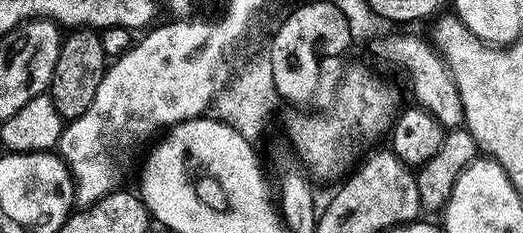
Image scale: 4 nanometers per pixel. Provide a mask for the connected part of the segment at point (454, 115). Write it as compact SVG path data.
M379 35L371 43L371 51L387 63L400 63L407 79L411 82L414 102L431 114L444 129L459 129L464 126L461 93L457 93L457 81L453 81L447 61L419 35Z

